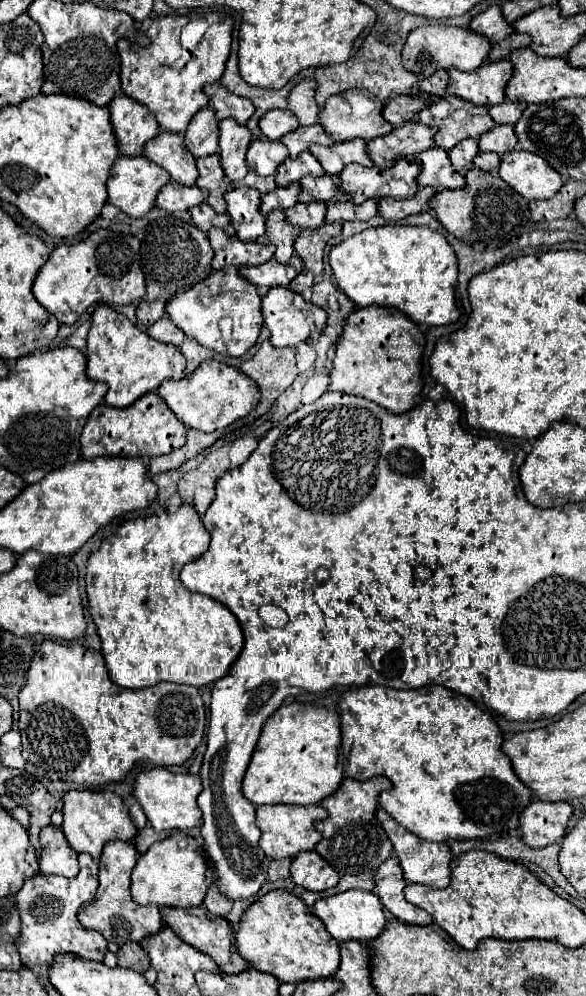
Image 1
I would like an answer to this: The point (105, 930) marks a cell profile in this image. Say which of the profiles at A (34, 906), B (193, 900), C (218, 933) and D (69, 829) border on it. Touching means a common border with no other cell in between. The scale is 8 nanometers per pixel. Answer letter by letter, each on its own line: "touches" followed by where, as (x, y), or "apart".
A: touches (88, 928)
B: touches (130, 890)
C: touches (161, 917)
D: touches (112, 840)

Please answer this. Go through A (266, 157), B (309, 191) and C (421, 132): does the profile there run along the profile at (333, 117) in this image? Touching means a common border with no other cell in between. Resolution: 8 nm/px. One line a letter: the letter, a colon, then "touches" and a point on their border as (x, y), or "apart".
A: apart
B: apart
C: touches (380, 136)

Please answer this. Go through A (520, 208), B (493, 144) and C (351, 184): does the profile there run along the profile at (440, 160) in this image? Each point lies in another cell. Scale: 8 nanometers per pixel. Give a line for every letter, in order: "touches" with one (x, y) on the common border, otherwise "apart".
A: touches (456, 188)
B: apart
C: touches (420, 171)

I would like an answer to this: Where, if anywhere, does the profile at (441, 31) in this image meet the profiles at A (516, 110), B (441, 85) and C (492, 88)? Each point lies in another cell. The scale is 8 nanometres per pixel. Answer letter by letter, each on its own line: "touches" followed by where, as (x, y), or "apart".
A: apart
B: touches (434, 72)
C: touches (466, 71)

